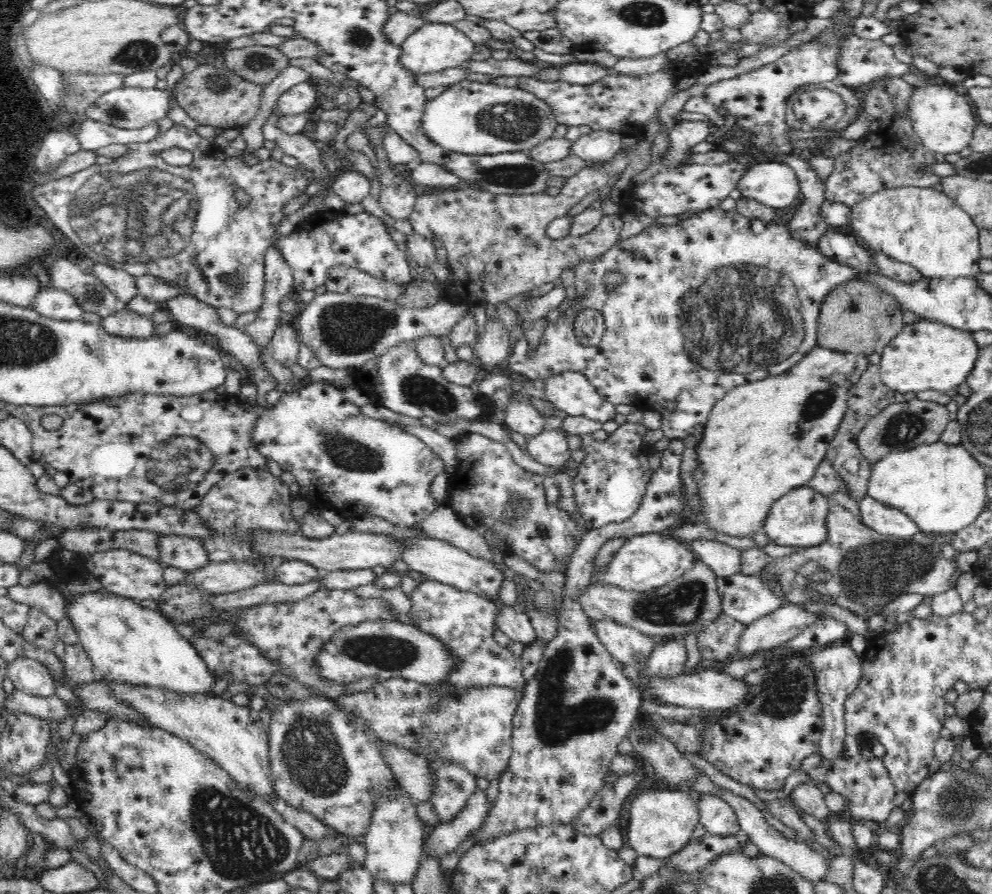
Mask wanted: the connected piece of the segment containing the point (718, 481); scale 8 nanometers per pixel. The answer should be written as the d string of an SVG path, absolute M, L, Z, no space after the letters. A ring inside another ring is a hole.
M786 370L774 376L766 376L762 380L754 380L754 382L746 382L740 384L736 388L728 391L717 403L713 406L709 414L707 423L701 428L703 431L702 440L699 442L698 448L698 462L699 467L695 472L695 477L699 482L699 489L703 498L703 510L705 516L709 520L709 526L716 531L723 532L730 536L751 536L755 531L762 531L762 520L766 518L766 512L770 510L770 504L774 500L778 500L778 496L786 494L792 488L806 485L808 480L812 478L815 466L820 464L820 460L825 458L828 446L834 439L836 431L839 429L842 419L845 417L845 412L849 401L849 389L845 384L838 384L833 380L833 376L804 376L798 374L795 370Z

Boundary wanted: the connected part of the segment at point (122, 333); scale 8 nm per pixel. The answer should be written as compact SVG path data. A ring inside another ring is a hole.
M126 310L102 317L99 324L106 333L126 339L142 340L154 336L154 326L150 319Z

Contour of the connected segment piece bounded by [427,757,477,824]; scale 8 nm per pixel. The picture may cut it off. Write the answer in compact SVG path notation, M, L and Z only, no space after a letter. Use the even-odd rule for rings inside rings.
M432 757L427 760L440 779L431 802L437 810L439 822L446 824L464 810L468 798L477 788L476 778L456 765L434 761Z

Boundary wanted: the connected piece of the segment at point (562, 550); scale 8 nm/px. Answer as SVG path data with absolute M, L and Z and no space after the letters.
M464 432L451 438L456 445L457 468L449 475L446 490L448 505L458 520L468 528L475 529L489 545L502 550L506 555L516 554L522 560L530 562L541 572L556 570L567 572L572 555L581 543L582 537L589 531L580 521L557 503L548 504L546 501L547 479L544 475L526 471L516 465L504 444L494 442L478 432Z

